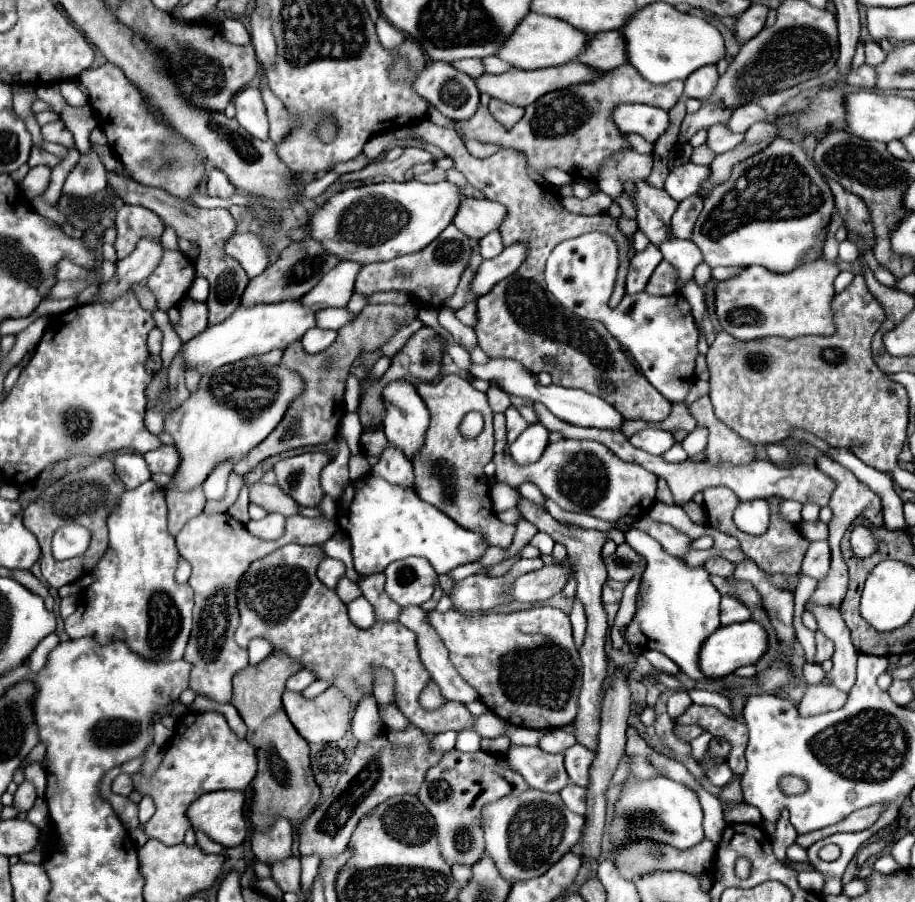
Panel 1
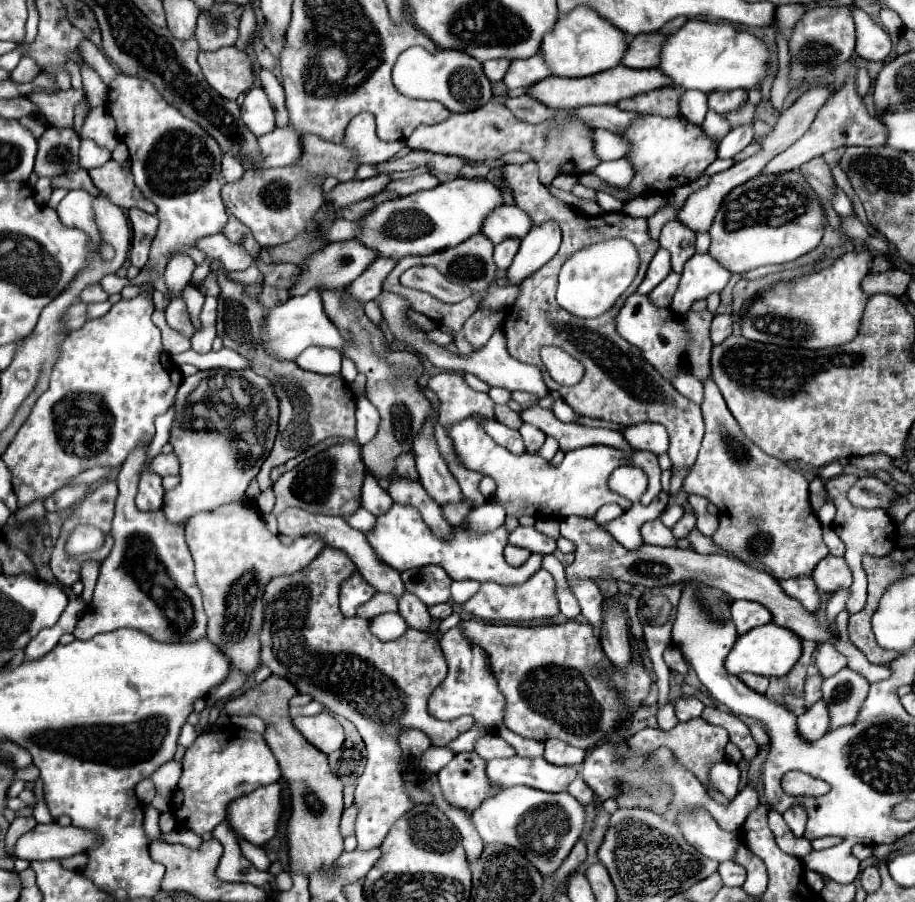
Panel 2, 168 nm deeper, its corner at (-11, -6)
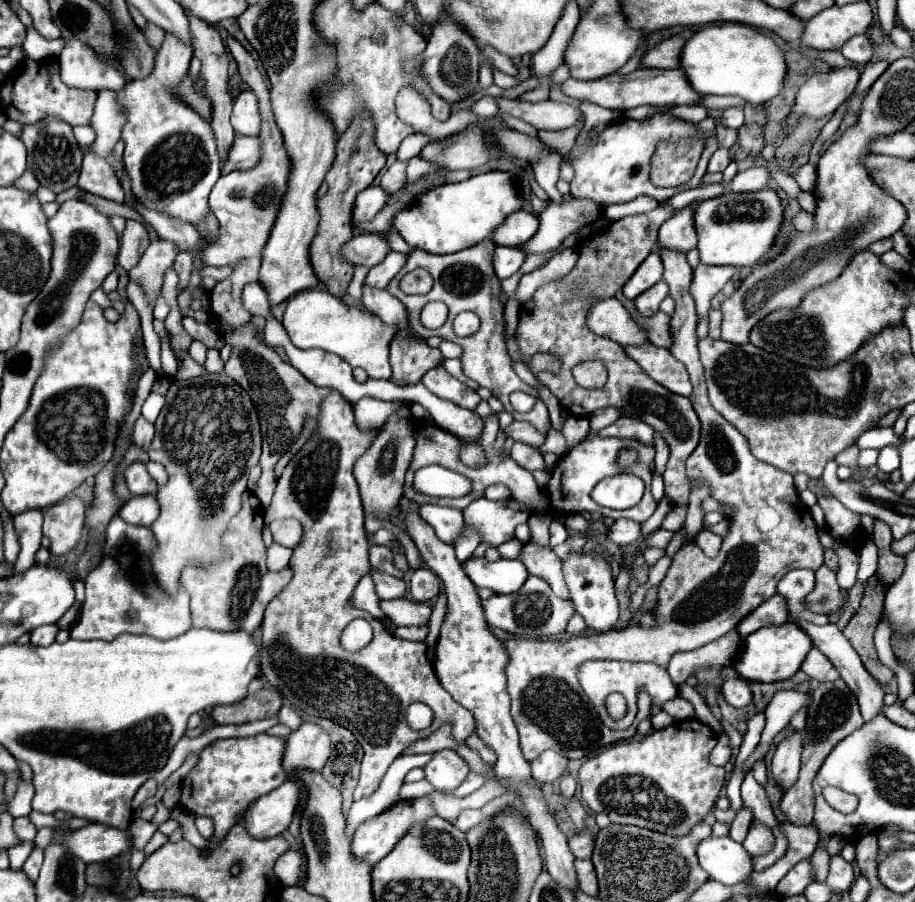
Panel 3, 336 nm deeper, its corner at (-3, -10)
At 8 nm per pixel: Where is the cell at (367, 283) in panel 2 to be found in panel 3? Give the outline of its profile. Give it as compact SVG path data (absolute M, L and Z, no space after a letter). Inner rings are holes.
M389 251L387 257L379 265L375 265L373 269L369 269L363 285L365 287L375 287L375 289L385 289L387 283L399 273L399 269L403 267L405 261L407 261L407 257L403 253Z

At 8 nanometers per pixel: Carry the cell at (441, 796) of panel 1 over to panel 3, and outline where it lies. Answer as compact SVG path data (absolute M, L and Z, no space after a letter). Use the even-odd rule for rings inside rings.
M451 749L437 751L431 763L427 763L423 769L425 769L425 779L437 791L455 791L471 771L467 761Z

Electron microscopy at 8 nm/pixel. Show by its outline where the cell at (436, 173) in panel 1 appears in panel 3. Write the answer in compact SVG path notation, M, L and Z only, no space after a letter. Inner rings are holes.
M371 185L365 191L361 191L357 195L355 207L353 207L353 223L363 223L363 221L371 221L377 211L387 203L389 199L389 191L383 189L381 185Z

